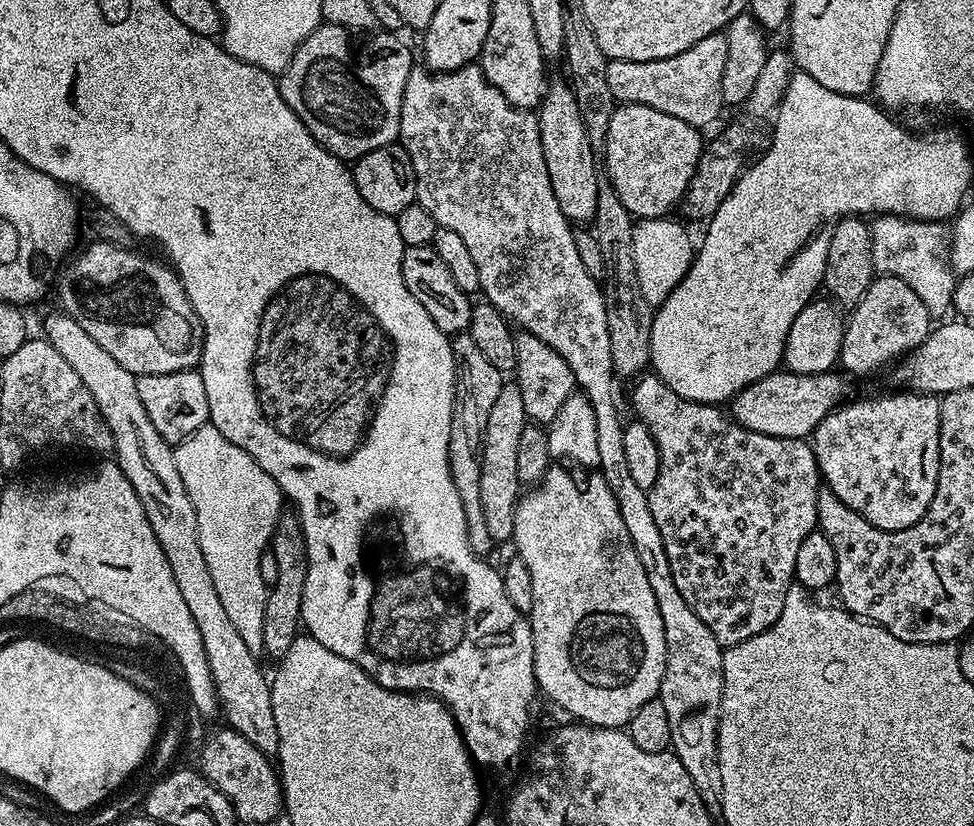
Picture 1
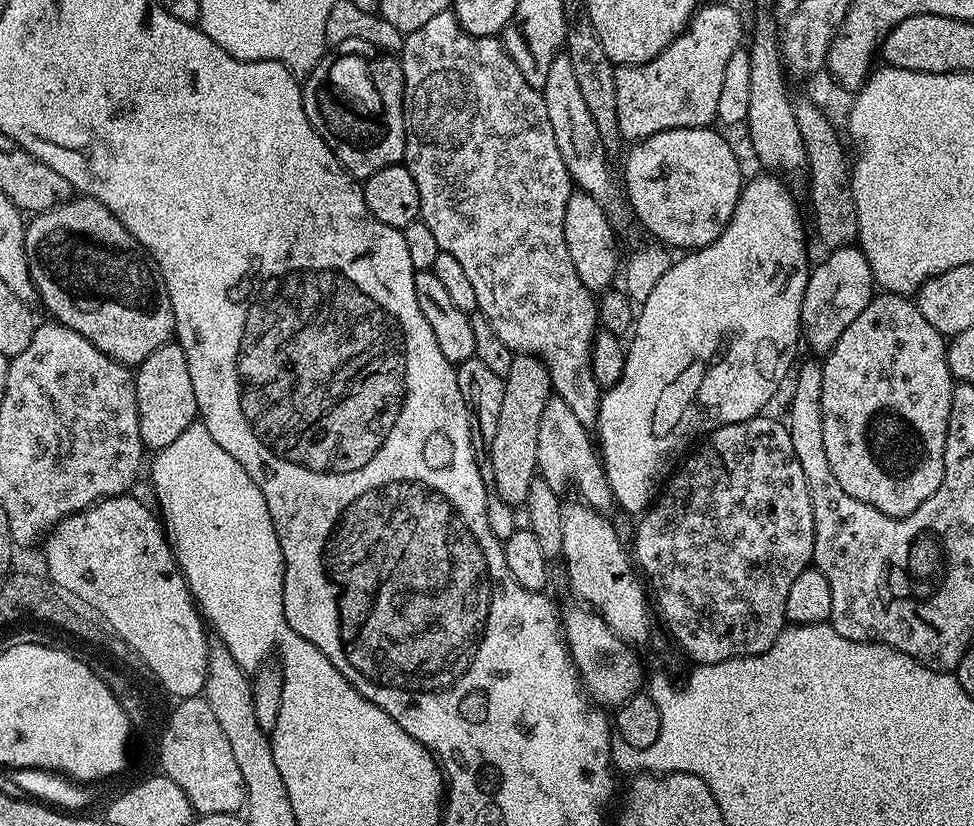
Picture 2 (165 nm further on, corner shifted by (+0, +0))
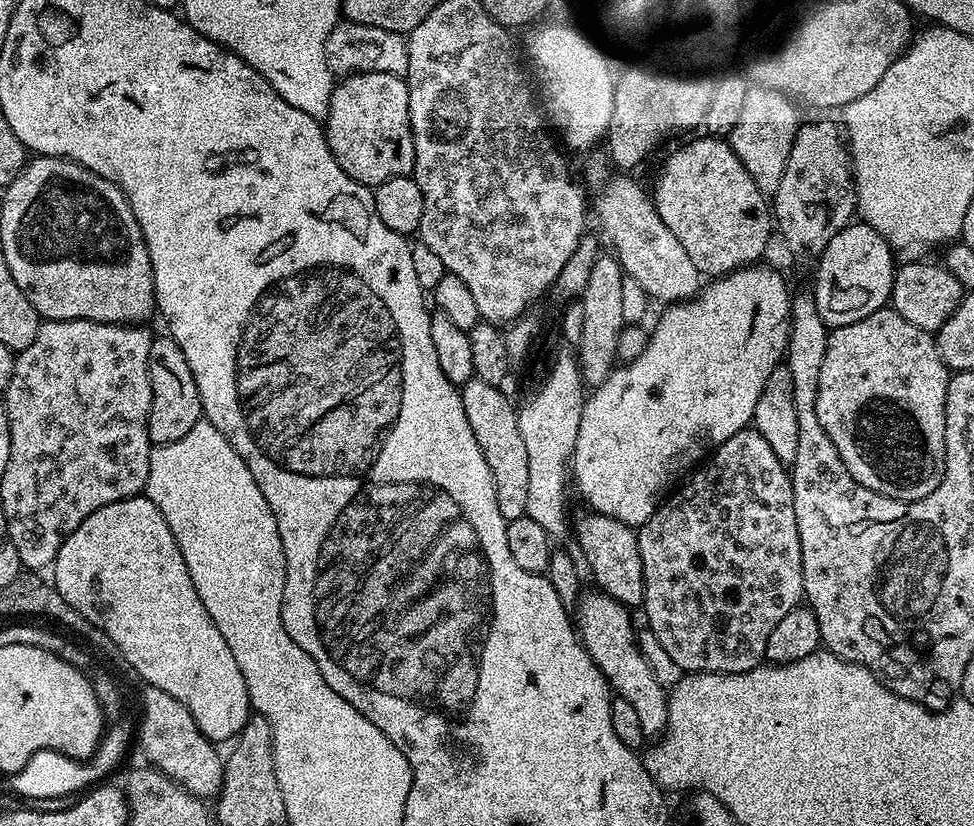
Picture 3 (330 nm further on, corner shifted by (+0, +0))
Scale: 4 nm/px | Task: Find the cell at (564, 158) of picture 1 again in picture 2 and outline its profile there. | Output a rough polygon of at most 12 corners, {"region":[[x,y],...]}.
{"region":[[588,192],[566,202],[570,262],[586,290],[617,282],[622,256],[605,205]]}

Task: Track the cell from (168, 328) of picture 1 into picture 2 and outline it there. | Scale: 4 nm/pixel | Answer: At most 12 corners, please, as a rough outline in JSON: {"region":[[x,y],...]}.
{"region":[[77,195],[24,230],[53,321],[119,364],[173,339],[156,261]]}

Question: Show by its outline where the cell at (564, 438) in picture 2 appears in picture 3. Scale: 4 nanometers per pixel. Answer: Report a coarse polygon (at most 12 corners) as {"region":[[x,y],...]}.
{"region":[[587,514],[574,536],[595,587],[644,603],[637,529]]}

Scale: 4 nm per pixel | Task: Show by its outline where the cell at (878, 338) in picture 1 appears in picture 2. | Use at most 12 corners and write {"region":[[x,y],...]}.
{"region":[[881,291],[822,360],[822,443],[858,502],[938,490],[948,344]]}

